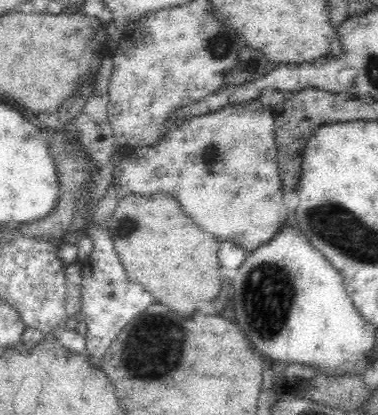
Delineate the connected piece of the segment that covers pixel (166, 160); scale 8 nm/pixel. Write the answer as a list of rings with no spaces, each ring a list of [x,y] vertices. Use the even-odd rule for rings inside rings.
[[[259,99],[228,104],[216,112],[191,117],[181,126],[170,128],[155,146],[121,148],[112,181],[90,218],[105,223],[125,195],[152,197],[157,193],[169,193],[199,228],[215,235],[221,242],[235,242],[245,250],[253,251],[259,244],[269,242],[287,221],[277,153],[270,110],[264,108]]]

